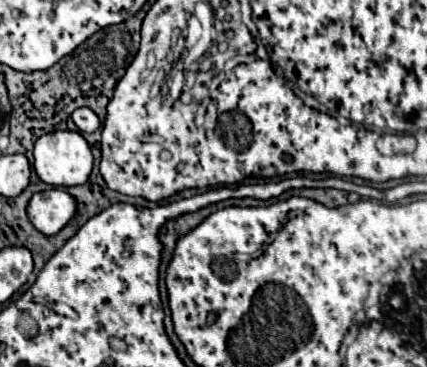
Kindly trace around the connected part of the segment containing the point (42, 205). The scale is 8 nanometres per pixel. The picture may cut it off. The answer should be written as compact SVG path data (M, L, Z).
M62 189L36 193L28 205L32 225L44 235L56 235L76 213L76 199Z

